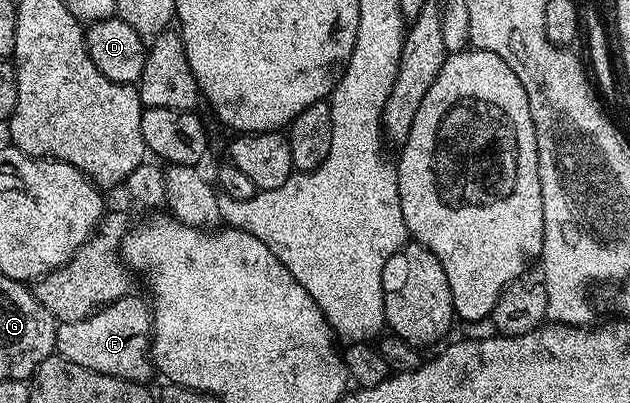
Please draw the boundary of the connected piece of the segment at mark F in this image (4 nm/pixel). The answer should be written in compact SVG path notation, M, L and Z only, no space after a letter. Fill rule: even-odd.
M135 293L99 307L93 315L82 317L82 321L56 324L55 354L66 361L74 361L74 365L82 365L82 369L135 383L147 384L148 378L154 375L151 346L152 309L147 298L139 299Z

